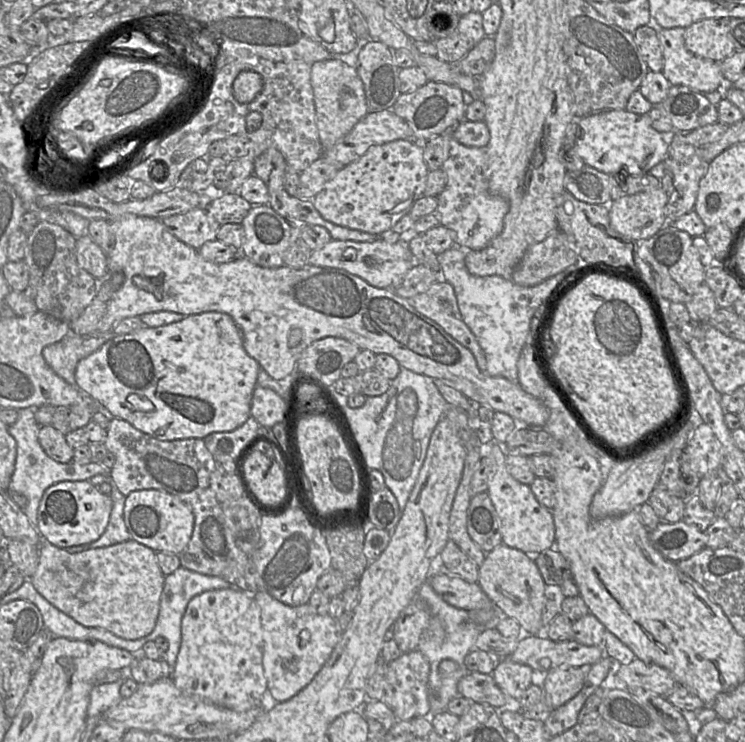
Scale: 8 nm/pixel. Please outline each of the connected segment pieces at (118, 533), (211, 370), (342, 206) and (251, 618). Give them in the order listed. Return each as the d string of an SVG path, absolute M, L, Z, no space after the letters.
M113 485L113 489L109 496L112 499L113 506L104 533L97 540L89 544L69 546L63 549L69 553L78 553L89 549L107 547L132 540L123 519L123 509L126 496L117 489L116 485Z
M208 311L170 324L115 335L77 363L75 382L112 416L159 440L203 439L214 432L235 430L251 417L252 395L261 370L246 352L241 330L233 318Z
M398 139L371 146L359 159L343 166L312 202L333 224L379 235L390 230L416 200L424 197L428 173L421 142Z
M233 586L206 591L188 603L181 621L181 644L171 678L184 693L234 711L261 706L267 681L262 665L260 608L252 593Z

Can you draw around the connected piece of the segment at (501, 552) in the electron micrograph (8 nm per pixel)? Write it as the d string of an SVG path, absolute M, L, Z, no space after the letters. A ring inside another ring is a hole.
M501 543L486 553L484 562L479 566L477 583L491 599L495 607L499 609L499 614L515 619L522 627L524 634L543 634L542 610L550 593L557 594L557 591L546 585L533 556Z

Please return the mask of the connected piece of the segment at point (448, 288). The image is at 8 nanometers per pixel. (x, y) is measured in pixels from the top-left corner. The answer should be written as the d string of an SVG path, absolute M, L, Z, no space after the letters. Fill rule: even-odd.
M438 279L426 291L407 299L421 314L440 325L474 356L480 371L486 372L486 359L476 338L462 320L452 285Z

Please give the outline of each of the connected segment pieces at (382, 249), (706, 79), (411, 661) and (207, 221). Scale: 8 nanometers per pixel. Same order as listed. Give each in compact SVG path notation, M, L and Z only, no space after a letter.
M332 239L323 248L312 251L309 264L345 270L377 288L397 285L411 267L418 265L406 241L387 242L382 239L373 242Z
M656 25L662 45L663 75L672 85L682 85L699 92L725 90L721 62L701 58L691 53L685 45L685 28L661 28Z
M419 651L403 653L386 666L385 693L381 700L394 713L398 720L426 717L430 711L428 702L429 662Z
M199 207L159 220L175 237L195 249L215 240L220 227L206 208Z

